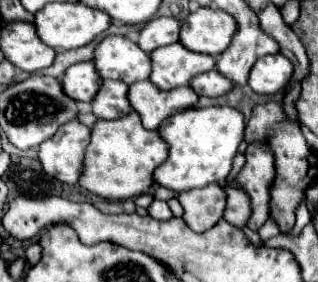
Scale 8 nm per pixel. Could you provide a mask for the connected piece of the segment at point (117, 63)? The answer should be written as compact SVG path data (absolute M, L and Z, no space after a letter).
M110 35L96 47L94 65L102 79L116 79L132 85L150 77L150 57L130 39Z

